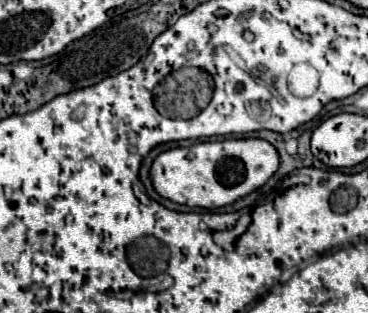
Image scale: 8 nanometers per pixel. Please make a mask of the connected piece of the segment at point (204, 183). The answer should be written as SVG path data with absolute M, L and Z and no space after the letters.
M232 138L166 150L154 160L150 176L156 192L176 204L222 208L264 186L278 166L280 156L270 142L260 138Z

